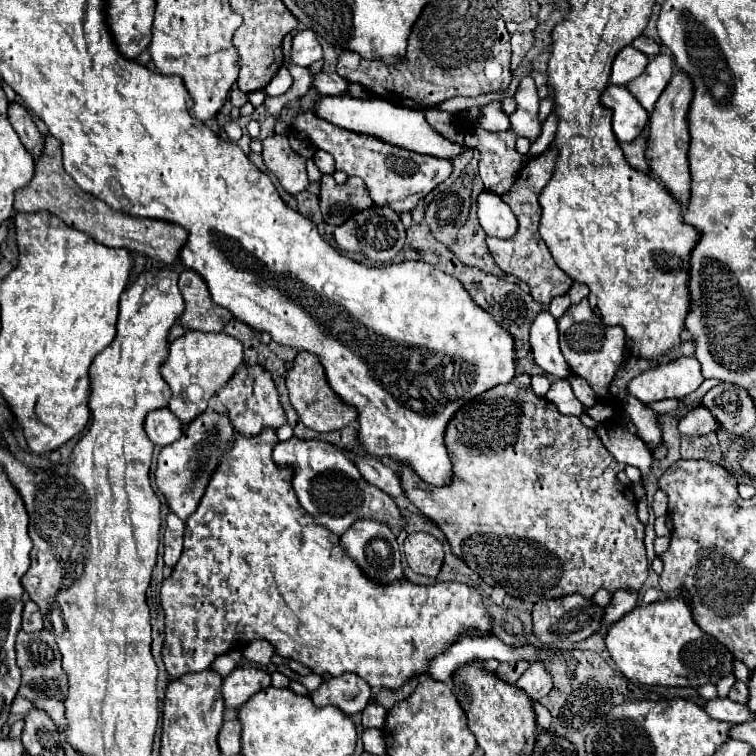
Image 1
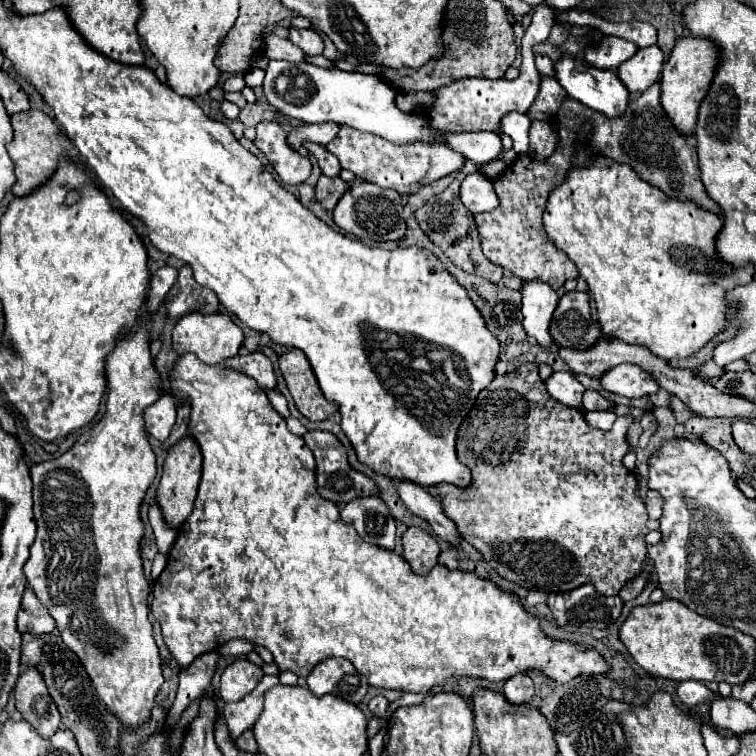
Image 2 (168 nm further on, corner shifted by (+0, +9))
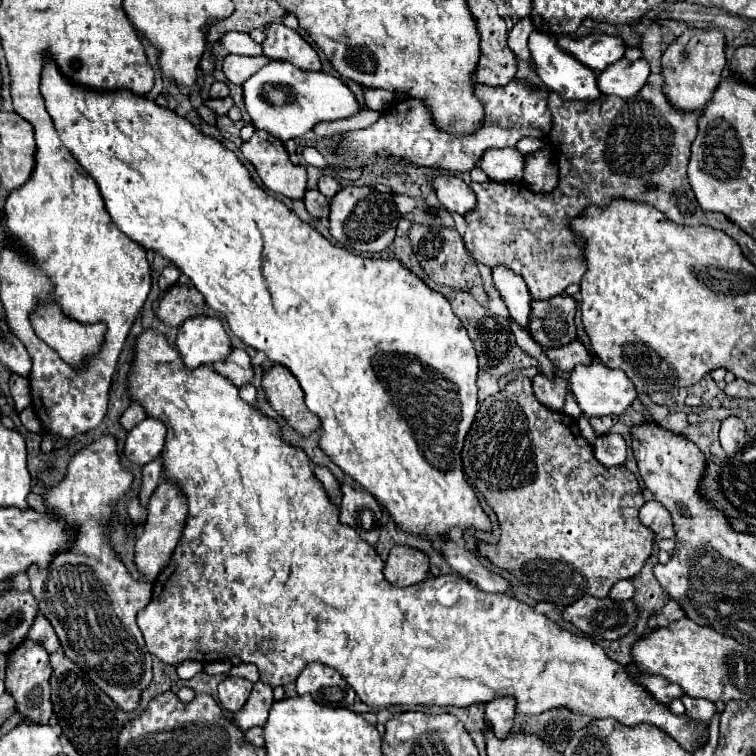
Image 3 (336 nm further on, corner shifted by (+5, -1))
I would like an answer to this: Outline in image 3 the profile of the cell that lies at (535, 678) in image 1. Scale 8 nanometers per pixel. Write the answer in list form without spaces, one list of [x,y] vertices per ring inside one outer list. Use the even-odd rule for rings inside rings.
[[[500,696],[486,704],[486,724],[492,724],[492,730],[498,738],[510,734],[516,714],[516,700],[512,696]]]

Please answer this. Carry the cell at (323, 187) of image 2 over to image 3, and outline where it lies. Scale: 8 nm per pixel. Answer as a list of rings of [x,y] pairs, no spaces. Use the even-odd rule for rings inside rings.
[[[312,188],[304,194],[304,202],[306,202],[306,210],[314,216],[314,218],[326,218],[328,216],[328,208],[330,202],[324,194],[320,194],[318,188]]]

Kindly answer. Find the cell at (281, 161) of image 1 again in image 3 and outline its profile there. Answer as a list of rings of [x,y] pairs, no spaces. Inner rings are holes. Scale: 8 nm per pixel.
[[[256,130],[254,136],[242,144],[242,154],[250,160],[266,184],[276,194],[288,196],[292,200],[302,198],[306,192],[306,168],[290,162],[284,142],[268,132]]]

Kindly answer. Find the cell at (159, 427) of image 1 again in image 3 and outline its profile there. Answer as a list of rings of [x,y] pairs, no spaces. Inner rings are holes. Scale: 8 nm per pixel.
[[[144,418],[138,426],[134,426],[128,432],[124,454],[130,462],[144,466],[162,452],[164,440],[166,440],[164,422],[154,418]]]

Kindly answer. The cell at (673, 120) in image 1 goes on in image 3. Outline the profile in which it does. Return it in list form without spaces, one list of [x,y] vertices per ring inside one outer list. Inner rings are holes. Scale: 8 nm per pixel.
[[[686,30],[666,48],[666,52],[662,54],[662,92],[676,110],[700,112],[708,104],[712,92],[720,84],[726,66],[724,46],[724,34],[718,30]]]

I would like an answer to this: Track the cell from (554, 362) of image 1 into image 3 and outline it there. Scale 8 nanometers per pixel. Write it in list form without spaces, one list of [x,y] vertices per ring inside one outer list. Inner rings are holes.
[[[494,268],[492,276],[494,276],[494,284],[498,292],[502,294],[510,310],[510,318],[522,330],[528,330],[530,312],[532,312],[532,296],[526,282],[520,276],[514,276],[514,272],[510,272],[508,268]]]

